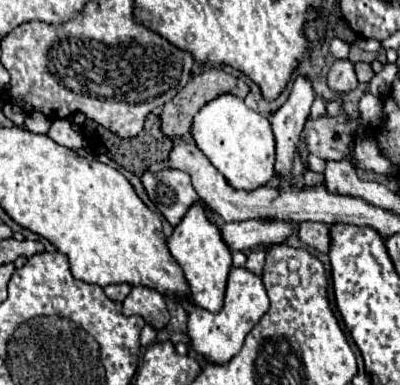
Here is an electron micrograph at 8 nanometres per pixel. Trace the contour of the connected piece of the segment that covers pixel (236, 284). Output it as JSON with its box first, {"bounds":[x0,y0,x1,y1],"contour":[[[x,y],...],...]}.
{"bounds":[188,266,268,364],"contour":[[[244,266],[232,268],[230,278],[228,278],[228,288],[226,288],[226,298],[224,298],[224,308],[216,314],[194,306],[190,308],[188,316],[188,336],[192,340],[192,348],[206,356],[210,362],[216,364],[228,364],[244,346],[246,334],[258,324],[258,320],[268,312],[268,294],[262,284],[262,278],[250,272]]]}

